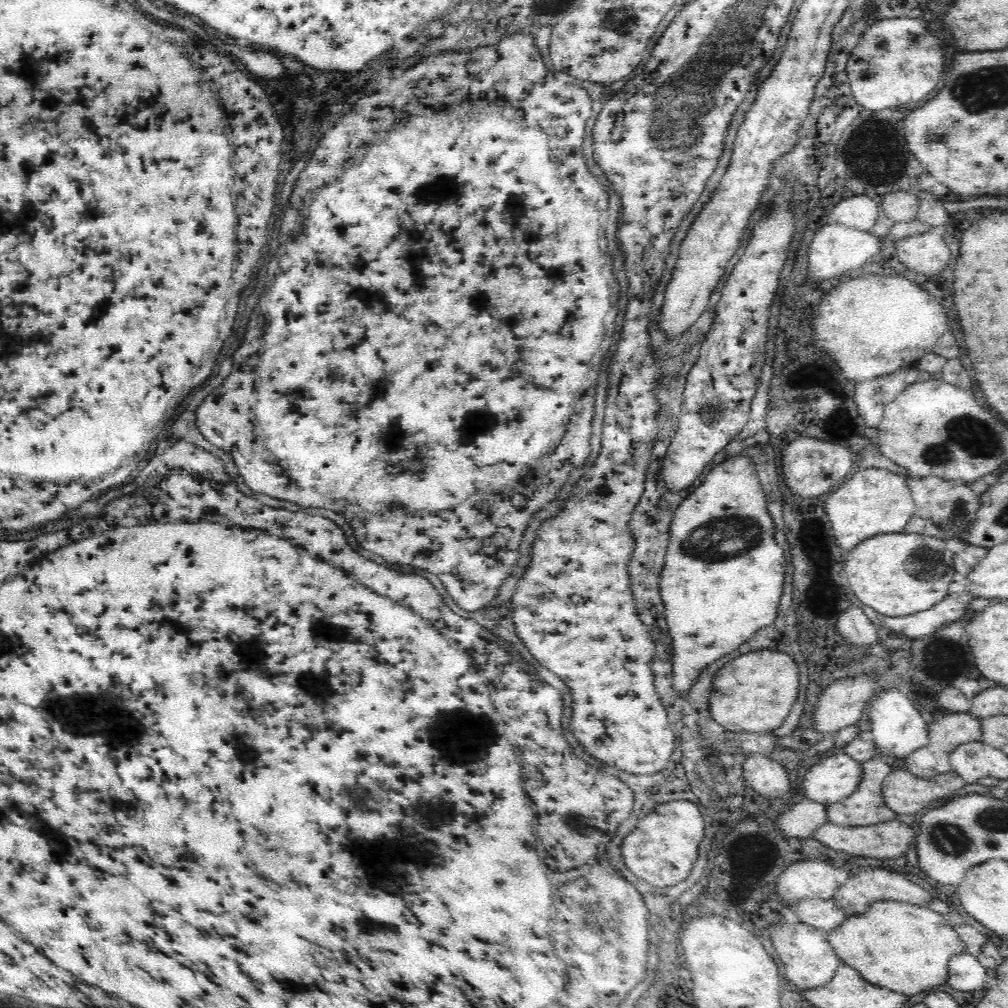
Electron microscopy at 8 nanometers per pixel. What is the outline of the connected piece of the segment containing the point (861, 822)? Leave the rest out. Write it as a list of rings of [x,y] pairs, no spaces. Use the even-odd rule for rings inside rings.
[[[882,755],[874,756],[870,760],[860,763],[860,781],[857,782],[856,789],[853,790],[852,794],[844,797],[844,800],[826,805],[825,814],[828,817],[828,822],[836,824],[837,827],[863,827],[897,818],[894,811],[884,806],[884,795],[881,791],[885,776],[888,776],[888,773],[892,772],[893,769],[893,766],[882,759]]]

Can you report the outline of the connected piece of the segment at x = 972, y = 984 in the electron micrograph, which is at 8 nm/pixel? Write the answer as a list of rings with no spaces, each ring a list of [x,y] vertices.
[[[971,953],[953,954],[948,960],[948,981],[956,990],[979,991],[986,986],[986,968]]]

